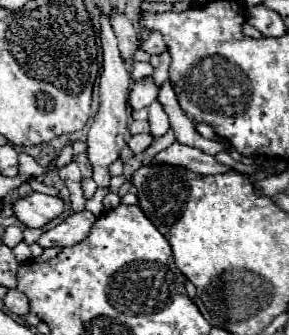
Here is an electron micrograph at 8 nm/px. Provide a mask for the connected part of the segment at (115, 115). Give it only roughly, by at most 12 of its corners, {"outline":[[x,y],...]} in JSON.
{"outline":[[101,16],[103,74],[99,112],[87,138],[98,187],[110,186],[109,166],[127,132],[131,76],[109,18]]}

